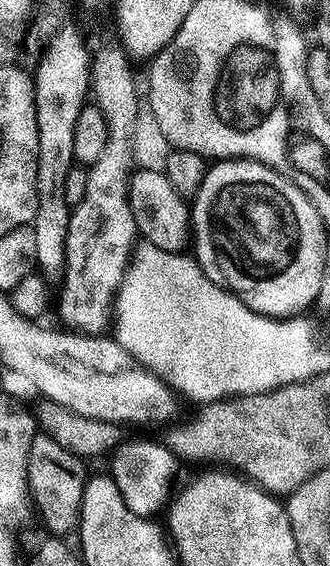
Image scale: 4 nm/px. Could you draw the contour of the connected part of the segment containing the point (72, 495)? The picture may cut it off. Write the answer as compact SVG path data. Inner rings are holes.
M39 432L33 437L31 452L27 460L27 480L30 499L39 511L39 522L49 529L54 538L64 539L81 524L81 501L87 481L86 463L78 454L72 454L63 444L55 444L51 436Z

